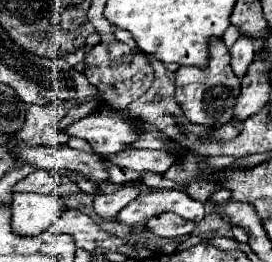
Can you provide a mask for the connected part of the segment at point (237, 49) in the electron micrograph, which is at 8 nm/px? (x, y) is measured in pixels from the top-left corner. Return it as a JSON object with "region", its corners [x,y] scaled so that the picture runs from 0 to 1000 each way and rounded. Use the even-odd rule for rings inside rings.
{"region":[[[886,134],[864,172],[849,179],[849,256],[857,256],[857,279],[871,294],[893,294],[908,279],[908,256],[923,248],[938,218],[938,164],[930,149],[908,149],[901,134]]]}

